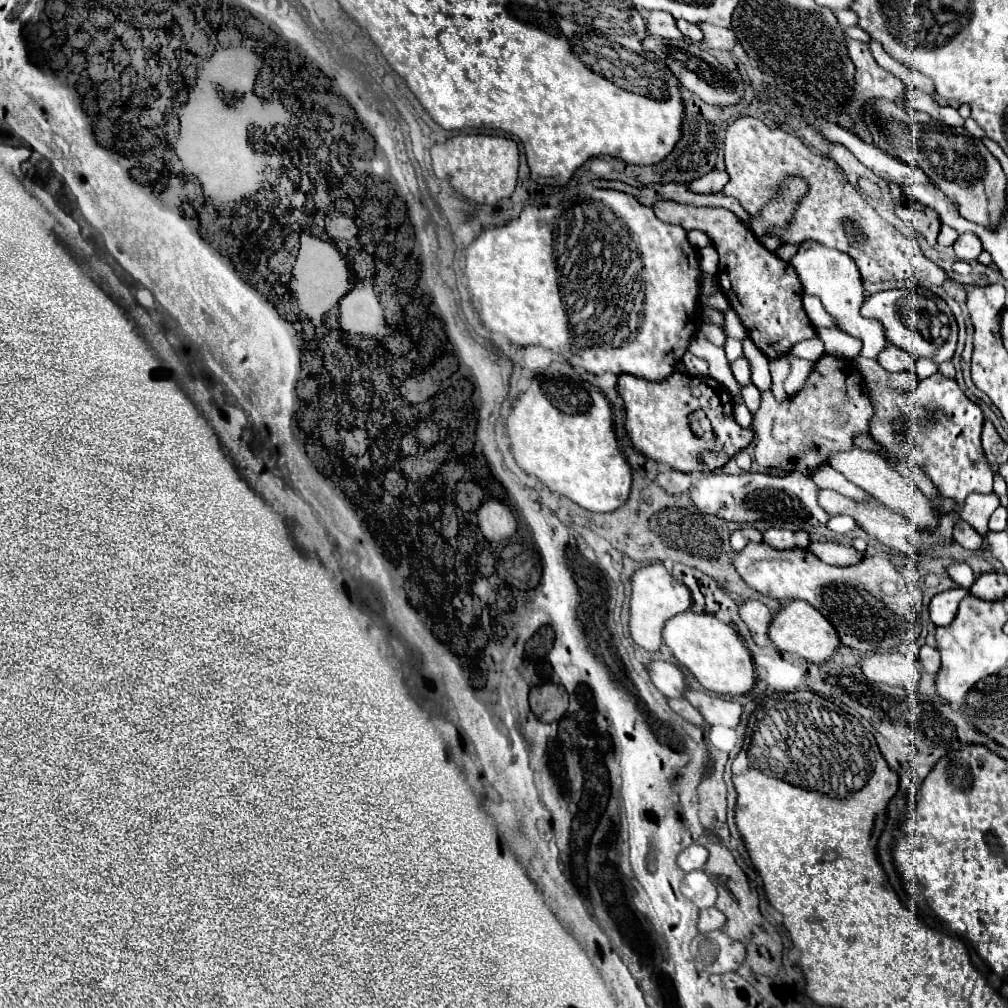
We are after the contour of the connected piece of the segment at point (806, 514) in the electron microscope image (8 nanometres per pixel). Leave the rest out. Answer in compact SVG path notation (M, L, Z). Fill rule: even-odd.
M708 473L692 487L692 501L702 513L712 513L720 519L734 523L752 523L752 527L766 531L770 527L778 529L810 529L816 525L826 525L830 513L818 505L818 485L812 477L802 473L788 473L784 477L774 477L770 473L742 473L724 475Z

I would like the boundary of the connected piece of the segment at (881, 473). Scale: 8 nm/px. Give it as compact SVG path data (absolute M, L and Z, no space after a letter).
M854 447L852 451L842 451L836 453L830 461L830 467L834 467L836 471L840 471L848 481L856 483L858 487L862 487L864 491L868 491L874 499L878 499L880 503L884 503L886 507L890 507L892 511L904 515L912 525L916 525L918 529L936 529L938 525L938 517L936 517L936 509L932 505L932 501L920 491L920 487L916 483L906 481L902 475L898 475L884 457L874 455L870 451L862 451L858 447Z

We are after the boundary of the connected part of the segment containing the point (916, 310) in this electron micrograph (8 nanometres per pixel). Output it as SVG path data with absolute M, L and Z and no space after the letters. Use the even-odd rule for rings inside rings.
M922 287L922 295L914 289L892 289L892 291L880 291L876 295L870 295L862 309L862 317L876 317L886 329L886 337L892 345L906 349L912 357L928 357L936 363L950 361L956 343L958 343L958 327L954 313L946 305L946 301L928 289ZM918 295L918 299L916 299Z

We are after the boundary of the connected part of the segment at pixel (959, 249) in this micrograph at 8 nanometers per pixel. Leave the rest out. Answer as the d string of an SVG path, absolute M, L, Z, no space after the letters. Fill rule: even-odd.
M962 233L954 241L952 247L954 247L954 253L958 255L958 259L962 259L962 261L974 261L982 253L980 239L974 233Z

